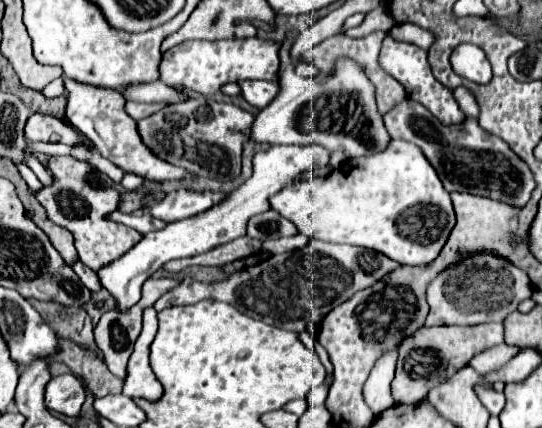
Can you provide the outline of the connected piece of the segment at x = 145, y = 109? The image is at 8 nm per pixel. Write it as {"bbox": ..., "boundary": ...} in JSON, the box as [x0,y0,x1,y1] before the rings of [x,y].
{"bbox":[125,102,163,120],"boundary":[[[127,102],[127,106],[125,106],[127,114],[131,118],[135,118],[135,120],[141,120],[145,116],[151,116],[151,114],[159,112],[161,108],[163,108],[163,104],[137,104],[137,102]]]}

